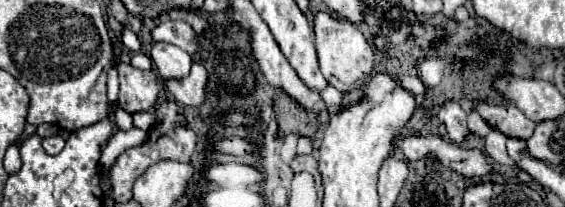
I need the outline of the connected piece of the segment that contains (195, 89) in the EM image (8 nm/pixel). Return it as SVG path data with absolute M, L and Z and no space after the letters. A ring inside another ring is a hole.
M194 63L188 77L170 79L166 83L174 101L180 105L186 105L186 107L202 107L204 105L206 85L208 85L208 71L202 63Z

